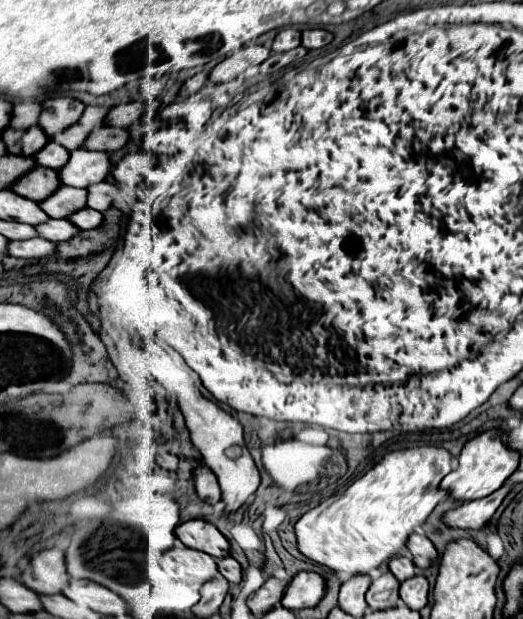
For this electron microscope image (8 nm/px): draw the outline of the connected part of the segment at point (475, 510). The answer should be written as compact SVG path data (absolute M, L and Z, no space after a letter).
M501 487L483 499L467 501L457 509L447 511L443 515L443 523L451 529L481 529L493 517L493 513L497 511L505 495L507 495L507 489Z

